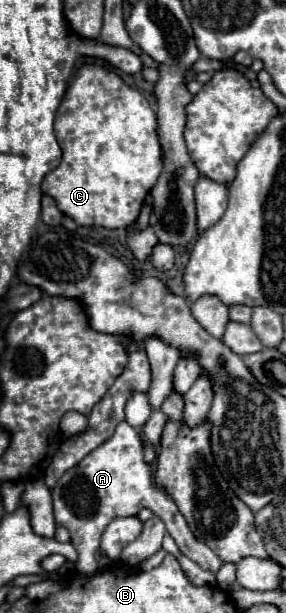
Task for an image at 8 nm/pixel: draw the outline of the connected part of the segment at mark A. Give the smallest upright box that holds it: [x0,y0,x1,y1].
[53,421,221,576]

